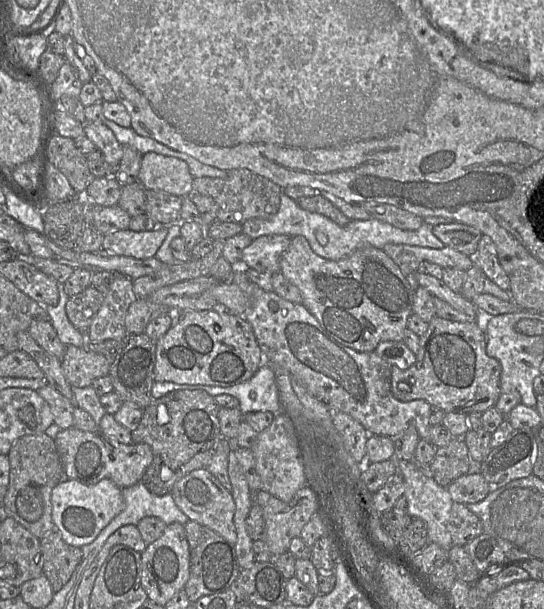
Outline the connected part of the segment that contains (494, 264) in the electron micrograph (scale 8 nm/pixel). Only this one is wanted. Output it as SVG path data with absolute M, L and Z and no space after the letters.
M482 234L478 250L472 259L473 265L478 266L488 279L501 289L509 291L509 277L499 262L496 245L489 236Z

